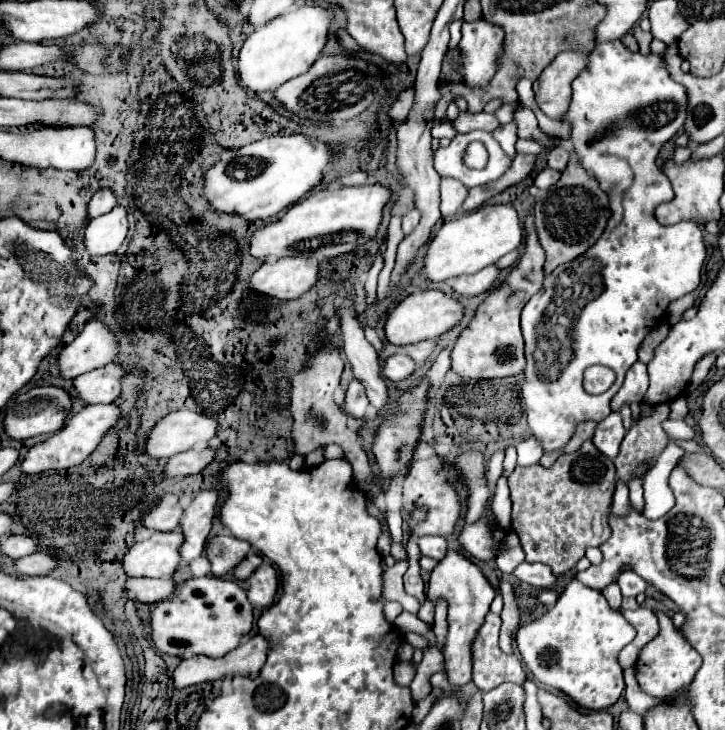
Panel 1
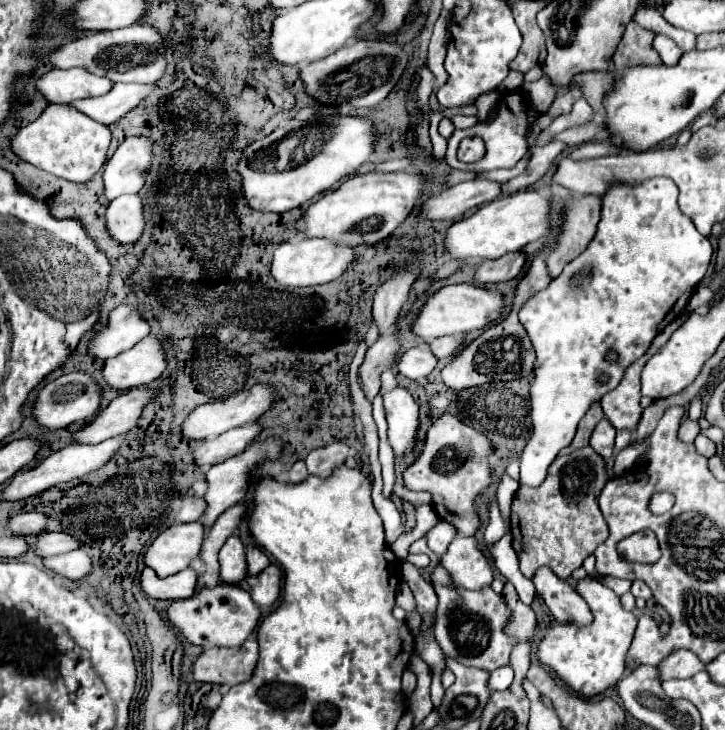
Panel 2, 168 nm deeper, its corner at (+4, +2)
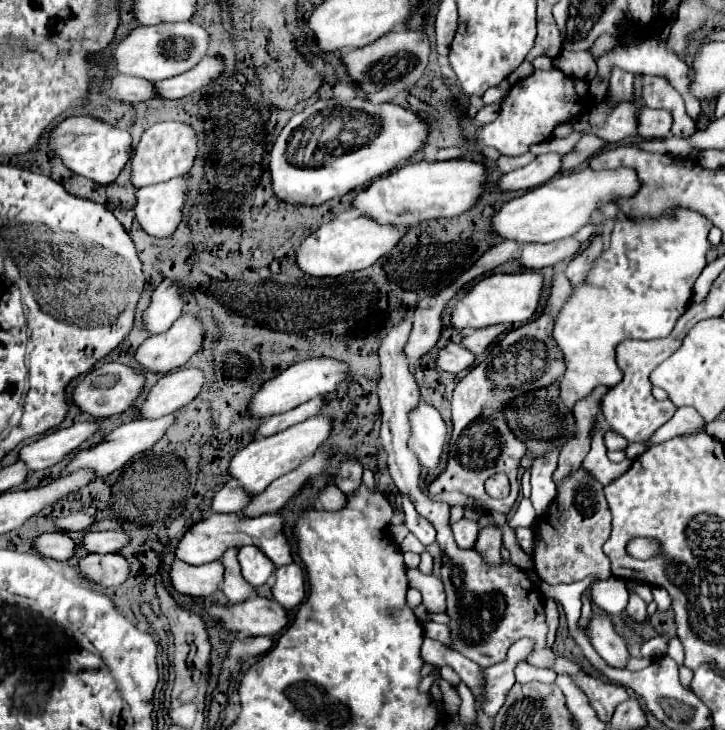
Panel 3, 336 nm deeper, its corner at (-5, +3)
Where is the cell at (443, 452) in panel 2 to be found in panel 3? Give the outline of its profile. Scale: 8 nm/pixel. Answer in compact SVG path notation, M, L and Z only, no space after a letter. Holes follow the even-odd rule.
M557 272L553 276L549 298L541 316L507 332L495 346L489 348L489 354L457 382L451 400L453 434L449 440L449 458L445 470L429 484L431 494L439 494L443 490L457 490L477 500L482 510L509 514L519 494L517 468L521 456L525 454L525 444L511 434L505 420L501 418L501 410L505 402L513 400L517 394L557 382L563 374L563 356L559 356L559 348L551 338L551 328L559 306L563 306L563 300L567 300L571 292L573 286L565 278L565 274ZM497 472L505 472L511 482L511 494L503 500L487 498L487 492L483 488L485 480Z

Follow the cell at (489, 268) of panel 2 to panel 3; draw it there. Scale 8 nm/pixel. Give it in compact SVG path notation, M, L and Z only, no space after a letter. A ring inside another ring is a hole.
M573 238L549 242L549 244L523 244L517 264L525 270L539 270L543 266L553 266L565 258L573 258L579 252L579 242Z

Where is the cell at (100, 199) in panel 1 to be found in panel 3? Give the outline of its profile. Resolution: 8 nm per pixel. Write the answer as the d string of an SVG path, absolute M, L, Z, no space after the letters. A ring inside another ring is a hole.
M159 122L147 128L131 156L131 184L143 188L149 184L167 182L189 172L197 152L197 136L191 126L181 122Z

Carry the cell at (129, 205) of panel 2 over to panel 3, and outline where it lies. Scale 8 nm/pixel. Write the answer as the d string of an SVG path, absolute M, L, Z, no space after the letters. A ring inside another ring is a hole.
M185 176L145 186L135 192L135 220L149 236L171 236L181 220Z

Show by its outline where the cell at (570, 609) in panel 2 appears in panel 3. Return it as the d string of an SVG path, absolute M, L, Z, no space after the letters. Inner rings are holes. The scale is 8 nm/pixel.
M595 612L585 626L585 636L589 638L589 642L597 650L597 654L609 666L613 666L613 668L625 666L625 662L629 658L625 640L615 632L615 626L607 614Z

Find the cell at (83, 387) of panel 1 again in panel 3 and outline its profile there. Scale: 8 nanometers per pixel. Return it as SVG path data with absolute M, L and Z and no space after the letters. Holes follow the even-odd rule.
M183 314L165 334L149 336L133 356L145 370L167 374L183 368L199 350L201 332L201 322L193 314Z

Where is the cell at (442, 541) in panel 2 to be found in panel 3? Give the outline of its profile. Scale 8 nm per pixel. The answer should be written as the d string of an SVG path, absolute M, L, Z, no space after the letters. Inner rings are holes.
M461 518L459 522L455 522L451 526L453 530L453 536L455 536L455 542L459 548L473 548L475 540L477 540L477 534L479 534L479 526L477 522L473 520L467 520L467 518Z

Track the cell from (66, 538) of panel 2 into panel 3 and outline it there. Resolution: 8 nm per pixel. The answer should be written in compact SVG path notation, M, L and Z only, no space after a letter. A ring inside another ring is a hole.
M85 532L81 538L81 548L87 552L117 552L129 542L129 538L123 532Z

